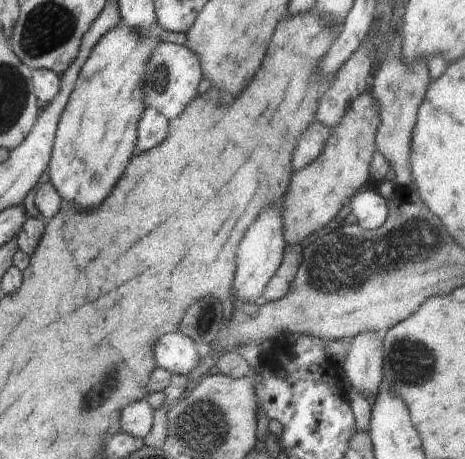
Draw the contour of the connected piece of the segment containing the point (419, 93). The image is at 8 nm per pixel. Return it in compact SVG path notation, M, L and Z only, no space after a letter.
M397 36L393 42L393 47L386 52L376 76L371 92L380 104L378 116L380 116L380 126L374 136L377 151L384 156L394 167L395 182L400 186L410 186L414 184L412 170L410 170L410 146L412 146L412 131L416 124L418 107L424 100L428 85L431 83L427 62L418 60L414 64L406 64L400 58L400 47Z

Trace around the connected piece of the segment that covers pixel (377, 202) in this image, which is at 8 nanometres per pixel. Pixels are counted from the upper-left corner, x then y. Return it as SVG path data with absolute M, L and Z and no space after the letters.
M374 191L358 192L351 198L350 212L362 228L375 229L382 226L388 218L387 202L380 193Z

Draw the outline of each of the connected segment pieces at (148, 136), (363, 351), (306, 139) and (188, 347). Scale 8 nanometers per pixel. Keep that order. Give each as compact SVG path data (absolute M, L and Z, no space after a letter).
M145 108L141 120L138 121L137 142L140 152L148 152L150 148L158 146L168 134L168 122L166 116L160 114L154 108Z
M375 332L354 336L348 349L343 374L358 392L374 397L384 384L384 344Z
M316 120L316 124L308 126L308 128L302 132L302 136L300 136L300 140L298 140L298 146L294 148L294 158L292 158L292 166L294 166L296 170L298 170L298 168L302 170L302 168L314 162L314 160L322 154L328 137L331 135L329 129L329 126Z
M185 334L160 336L152 354L154 354L154 360L158 367L164 368L171 375L188 377L200 363L196 342Z

